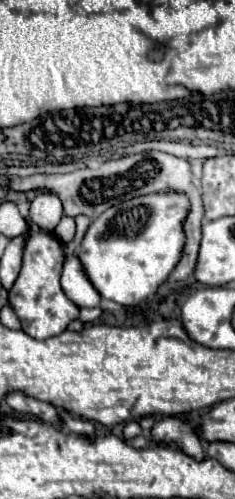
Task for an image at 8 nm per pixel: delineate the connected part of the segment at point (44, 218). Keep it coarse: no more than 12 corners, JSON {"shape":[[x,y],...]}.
{"shape":[[37,193],[29,219],[53,231],[63,205],[51,193]]}

